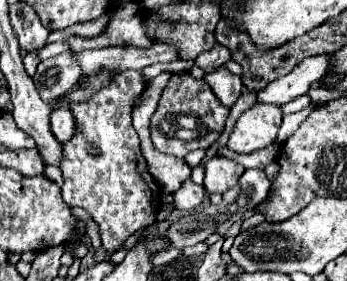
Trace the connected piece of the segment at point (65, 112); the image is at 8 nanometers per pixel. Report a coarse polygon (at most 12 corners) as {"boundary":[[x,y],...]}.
{"boundary":[[67,107],[51,113],[51,133],[59,143],[71,139],[75,119]]}

